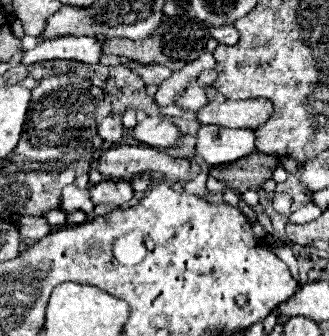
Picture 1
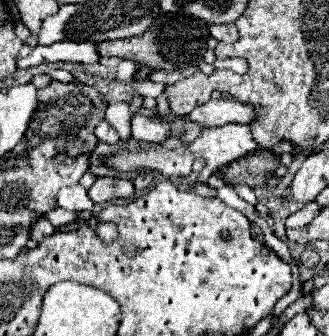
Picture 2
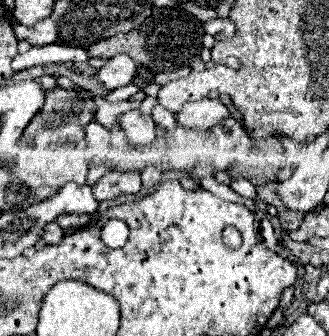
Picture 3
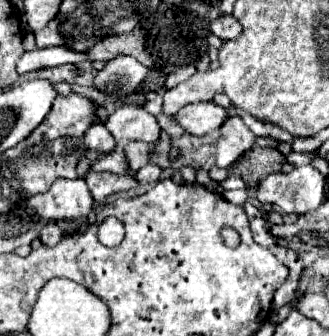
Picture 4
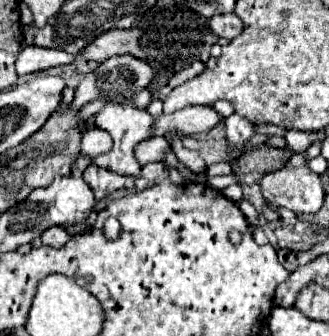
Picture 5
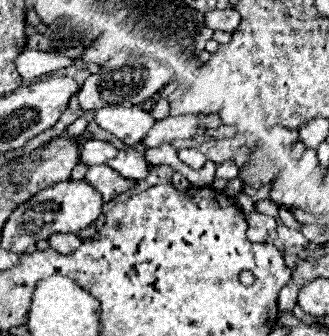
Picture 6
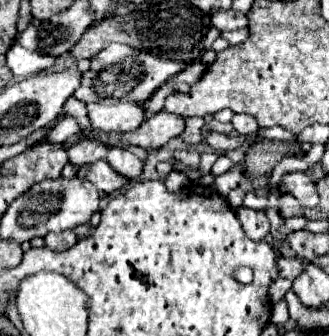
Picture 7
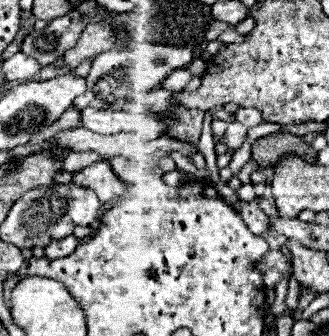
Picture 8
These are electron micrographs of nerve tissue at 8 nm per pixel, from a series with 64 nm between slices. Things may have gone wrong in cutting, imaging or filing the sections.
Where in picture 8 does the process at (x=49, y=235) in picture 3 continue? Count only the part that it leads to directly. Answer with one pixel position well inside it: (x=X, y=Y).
(x=63, y=249)

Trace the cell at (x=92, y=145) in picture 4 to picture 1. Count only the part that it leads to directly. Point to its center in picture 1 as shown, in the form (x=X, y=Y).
(x=110, y=130)

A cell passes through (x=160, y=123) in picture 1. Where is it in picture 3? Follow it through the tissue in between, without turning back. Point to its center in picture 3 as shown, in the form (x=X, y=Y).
(x=140, y=129)

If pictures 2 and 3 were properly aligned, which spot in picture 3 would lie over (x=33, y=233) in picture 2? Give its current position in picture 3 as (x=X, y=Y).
(x=38, y=234)

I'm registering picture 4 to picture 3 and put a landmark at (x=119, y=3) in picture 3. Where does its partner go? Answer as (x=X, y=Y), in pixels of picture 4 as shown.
(x=124, y=4)

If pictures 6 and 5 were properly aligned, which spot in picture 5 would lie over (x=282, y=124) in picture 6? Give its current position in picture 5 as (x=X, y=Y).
(x=288, y=126)

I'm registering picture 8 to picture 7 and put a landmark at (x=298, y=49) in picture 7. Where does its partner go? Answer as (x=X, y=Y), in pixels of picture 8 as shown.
(x=298, y=43)

